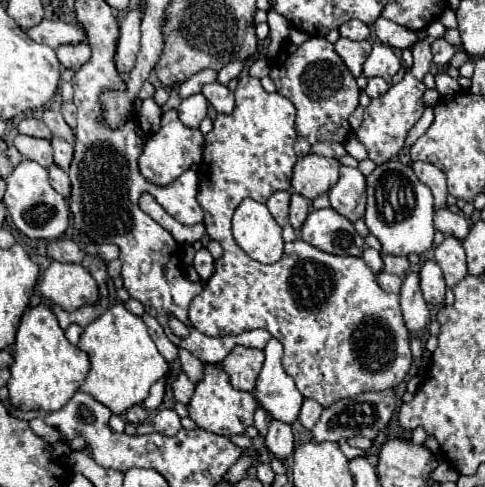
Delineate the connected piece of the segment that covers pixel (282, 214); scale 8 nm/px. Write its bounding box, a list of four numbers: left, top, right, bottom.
[268,191,290,227]

